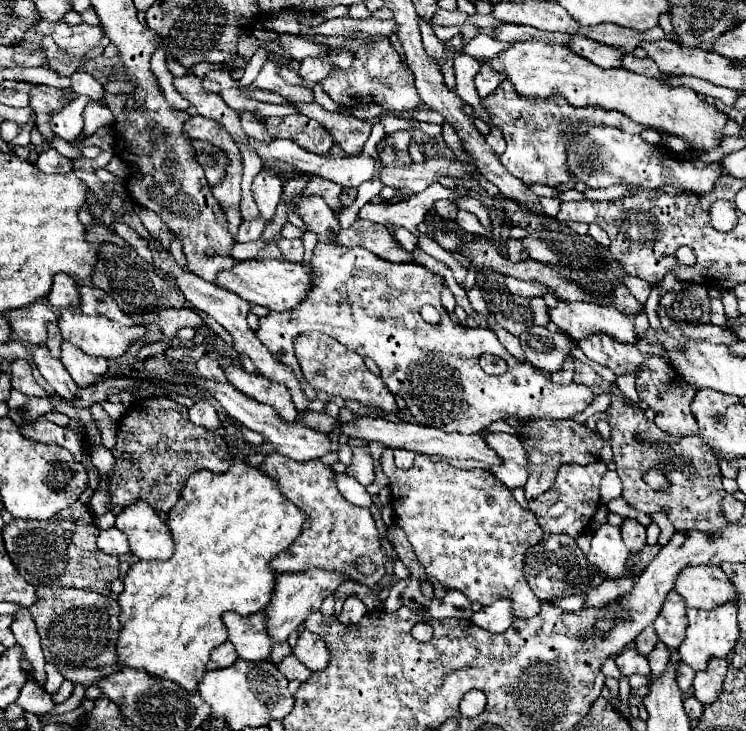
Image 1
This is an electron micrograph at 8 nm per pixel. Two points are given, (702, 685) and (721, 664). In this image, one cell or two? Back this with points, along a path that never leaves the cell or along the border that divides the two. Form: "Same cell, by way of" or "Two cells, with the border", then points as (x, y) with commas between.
Same cell, by way of (712, 674)

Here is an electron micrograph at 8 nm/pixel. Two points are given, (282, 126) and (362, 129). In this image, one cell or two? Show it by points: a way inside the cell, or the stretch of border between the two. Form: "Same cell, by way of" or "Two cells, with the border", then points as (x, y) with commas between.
Two cells, with the border (296, 112), (323, 124), (323, 127), (333, 136), (336, 147)

